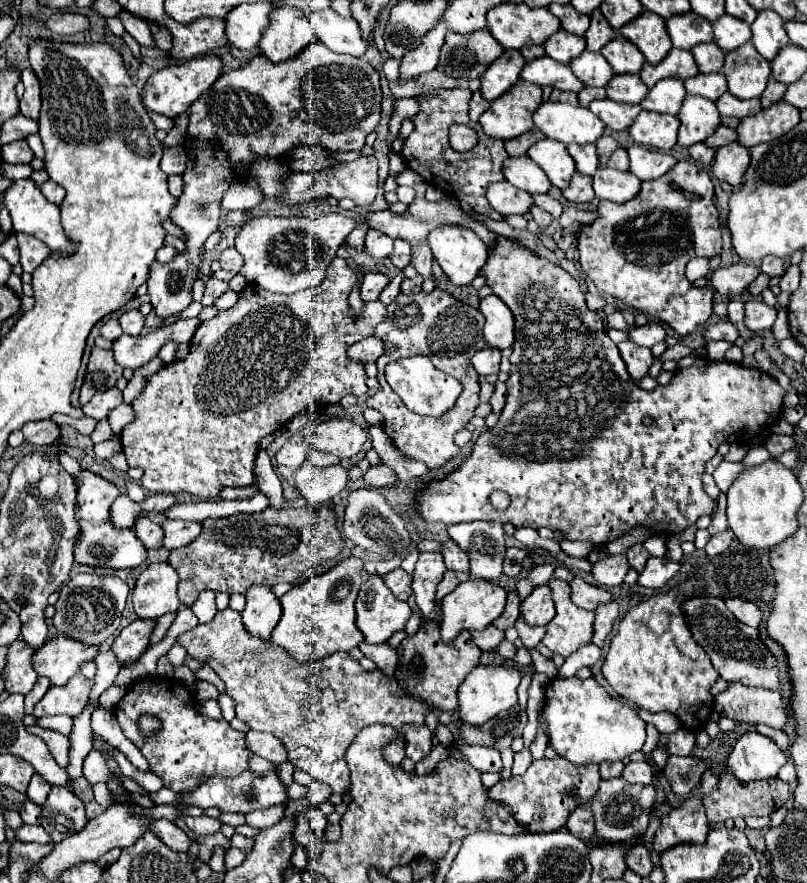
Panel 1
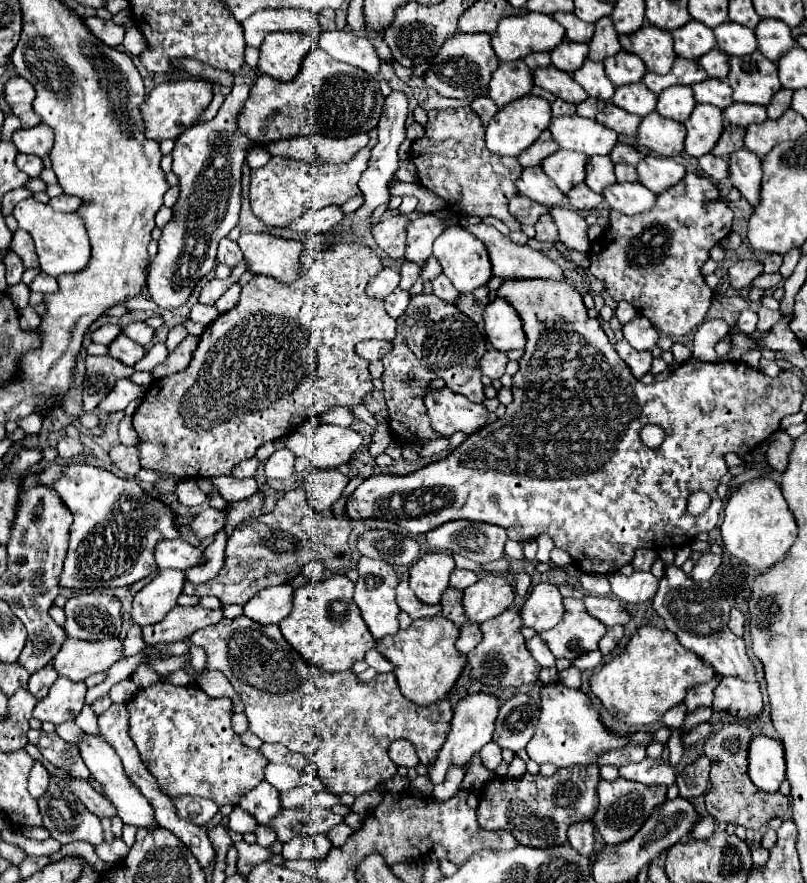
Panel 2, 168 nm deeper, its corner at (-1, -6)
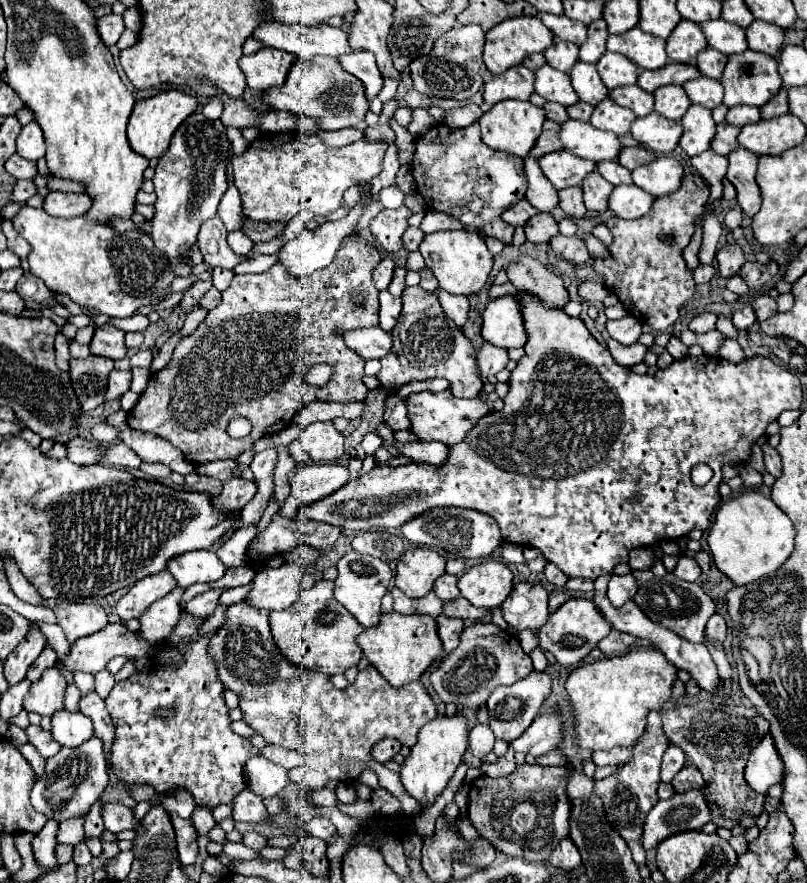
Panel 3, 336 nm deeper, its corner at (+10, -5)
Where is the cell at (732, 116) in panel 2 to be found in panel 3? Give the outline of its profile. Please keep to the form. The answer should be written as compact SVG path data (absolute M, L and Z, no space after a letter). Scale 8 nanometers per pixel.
M732 106L726 114L726 122L734 126L746 126L760 120L760 110L756 106Z

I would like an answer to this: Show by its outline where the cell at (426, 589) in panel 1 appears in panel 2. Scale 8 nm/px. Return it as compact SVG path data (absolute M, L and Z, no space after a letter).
M427 553L409 569L409 585L425 605L437 605L441 593L449 587L449 575L455 563L447 553Z

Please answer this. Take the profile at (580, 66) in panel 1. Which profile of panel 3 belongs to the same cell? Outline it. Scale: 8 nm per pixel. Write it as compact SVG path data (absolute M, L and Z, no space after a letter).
M576 62L576 66L570 72L570 78L572 78L578 98L592 106L596 106L598 102L602 102L608 96L608 88L604 86L602 78L598 76L598 70L594 64Z

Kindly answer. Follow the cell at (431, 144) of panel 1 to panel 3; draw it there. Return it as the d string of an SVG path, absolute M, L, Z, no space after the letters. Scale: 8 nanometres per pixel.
M478 122L466 128L448 128L442 124L430 128L416 140L412 174L428 210L446 212L462 224L482 228L488 236L502 240L506 246L512 244L514 228L504 224L502 212L524 198L528 188L524 160L488 148L480 138Z

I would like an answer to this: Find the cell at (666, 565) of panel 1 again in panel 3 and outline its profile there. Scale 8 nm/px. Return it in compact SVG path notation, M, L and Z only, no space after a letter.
M632 574L612 576L610 578L610 584L608 584L608 600L612 602L614 608L620 608L628 600L632 600L636 592L638 592L638 586L636 586L636 580L634 580Z

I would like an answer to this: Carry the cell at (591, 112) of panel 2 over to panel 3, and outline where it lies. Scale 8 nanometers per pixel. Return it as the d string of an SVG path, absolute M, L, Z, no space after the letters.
M576 102L576 104L568 106L566 112L568 112L568 116L574 118L574 120L588 122L590 116L592 116L592 112L594 112L594 106L590 106L590 104L586 104L586 102Z

